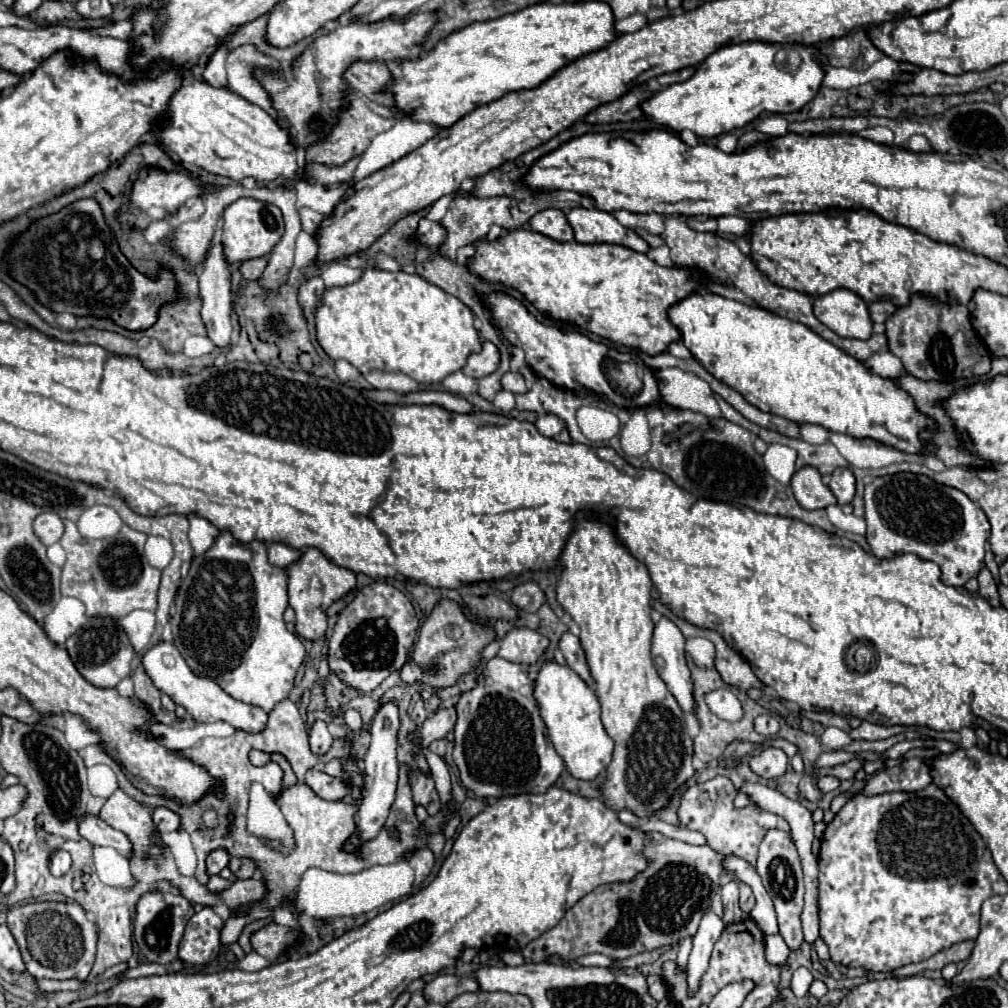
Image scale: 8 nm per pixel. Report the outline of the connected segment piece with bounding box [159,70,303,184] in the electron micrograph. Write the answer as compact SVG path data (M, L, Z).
M183 70L183 84L171 98L169 118L161 124L159 140L183 164L199 166L235 182L247 176L259 184L271 184L279 178L295 184L303 178L295 160L295 144L277 120L231 90L193 80L189 70Z

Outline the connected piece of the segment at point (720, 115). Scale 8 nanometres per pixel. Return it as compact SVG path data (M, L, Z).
M735 44L735 48L719 48L719 52L713 52L703 64L697 66L695 74L687 82L671 84L665 90L655 92L651 98L641 102L639 108L643 118L651 118L655 124L665 126L677 134L691 130L697 136L713 138L741 128L757 120L761 114L789 114L803 108L817 94L825 74L817 64L817 58L819 52L815 48L803 48L799 44Z

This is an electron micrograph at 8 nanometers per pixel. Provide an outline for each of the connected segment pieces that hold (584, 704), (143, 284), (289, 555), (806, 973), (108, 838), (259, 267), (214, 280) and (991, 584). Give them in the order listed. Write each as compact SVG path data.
M545 662L535 682L535 698L541 708L541 718L549 730L549 738L563 758L569 774L579 780L595 780L611 762L613 740L601 724L599 700L593 690L567 666Z
M83 198L73 202L67 208L61 208L57 214L33 220L33 224L13 238L9 248L3 254L3 262L7 262L7 274L29 288L39 304L53 310L55 314L69 312L73 316L95 316L95 318L109 318L117 326L139 332L151 328L159 320L159 310L163 304L179 300L179 282L171 268L159 266L157 274L151 278L139 272L127 256L121 256L119 244L115 242L113 230L107 226L103 218L103 210L93 198Z
M271 544L269 546L269 562L273 566L289 566L299 556L301 556L301 552L293 550L291 546L285 546L285 544Z
M797 968L797 970L793 972L793 980L791 980L791 990L793 990L793 994L795 994L797 998L807 996L813 980L815 980L815 978L813 978L811 970L807 970L807 968Z
M91 816L91 820L83 820L83 824L79 824L79 834L87 838L93 846L109 846L117 850L127 860L133 856L133 844L129 842L129 838L123 832L107 826L97 816Z
M265 256L251 258L251 260L245 260L241 264L241 274L247 280L257 280L257 278L261 278L261 274L263 274L265 268L267 268L267 258Z
M217 242L207 250L207 256L201 264L201 272L199 272L199 290L201 290L201 298L203 298L203 308L201 308L201 318L207 326L207 334L209 338L217 344L217 346L229 346L231 344L231 270L229 270L229 262L225 260L223 254L223 244Z
M983 568L977 576L979 580L979 594L989 602L989 604L995 604L995 606L1001 606L999 604L999 594L997 594L997 584L991 576L991 572L987 568Z

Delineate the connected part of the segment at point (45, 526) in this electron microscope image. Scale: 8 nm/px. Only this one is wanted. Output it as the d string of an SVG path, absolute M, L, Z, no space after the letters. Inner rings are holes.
M45 512L45 514L39 514L35 518L35 534L43 540L45 546L51 546L55 542L59 542L59 538L63 536L65 532L65 526L63 526L63 520L55 514L55 512Z

